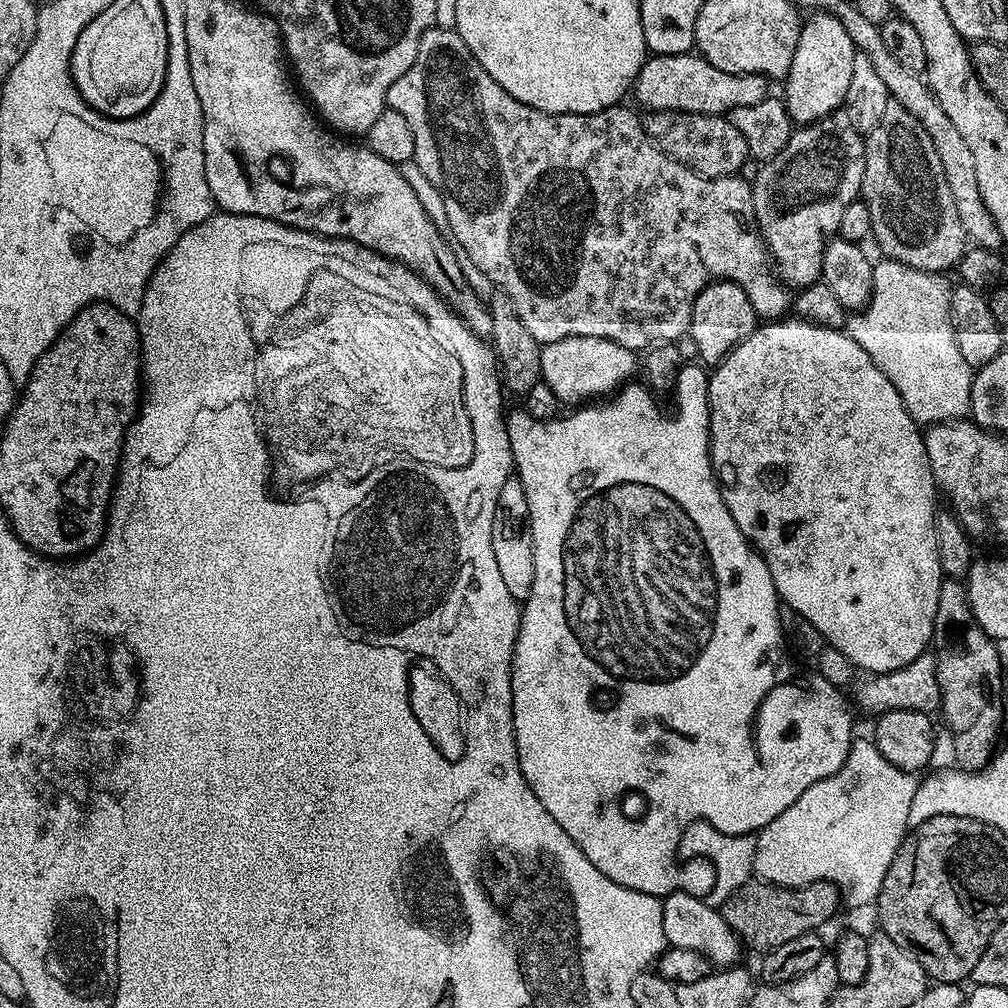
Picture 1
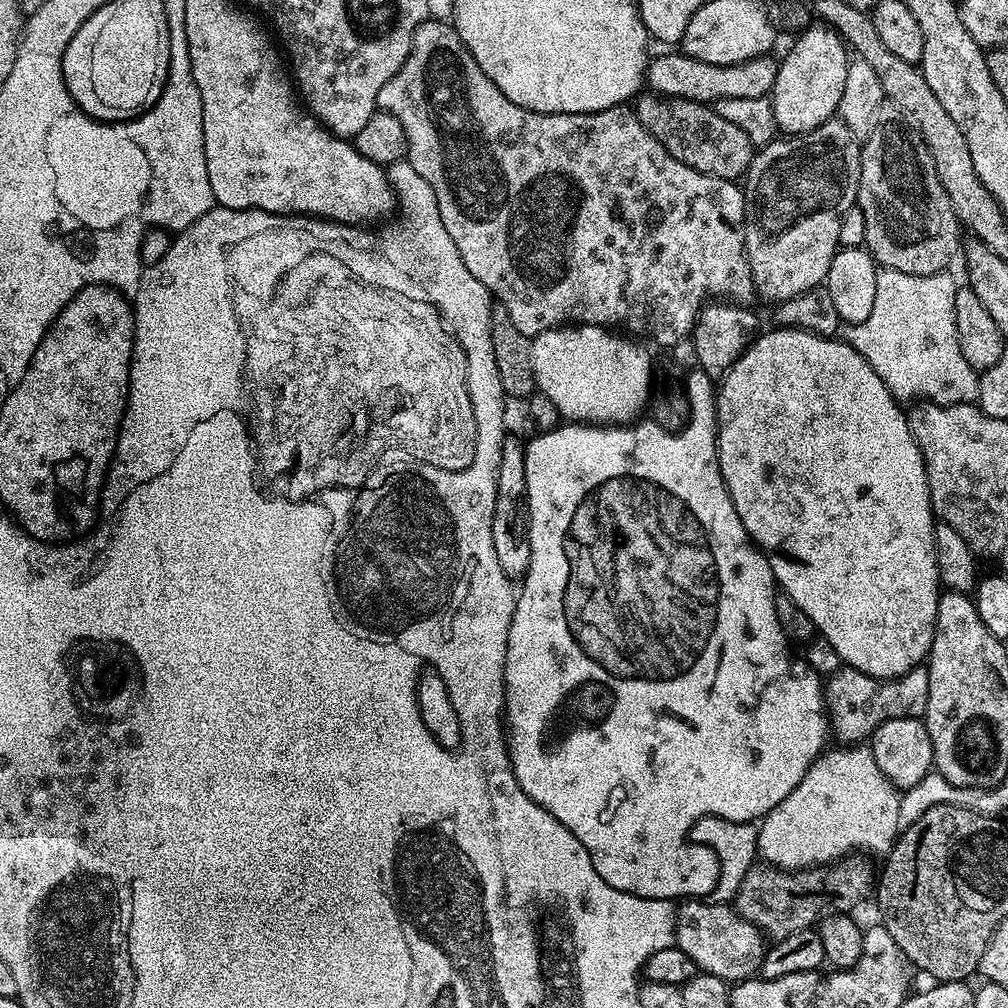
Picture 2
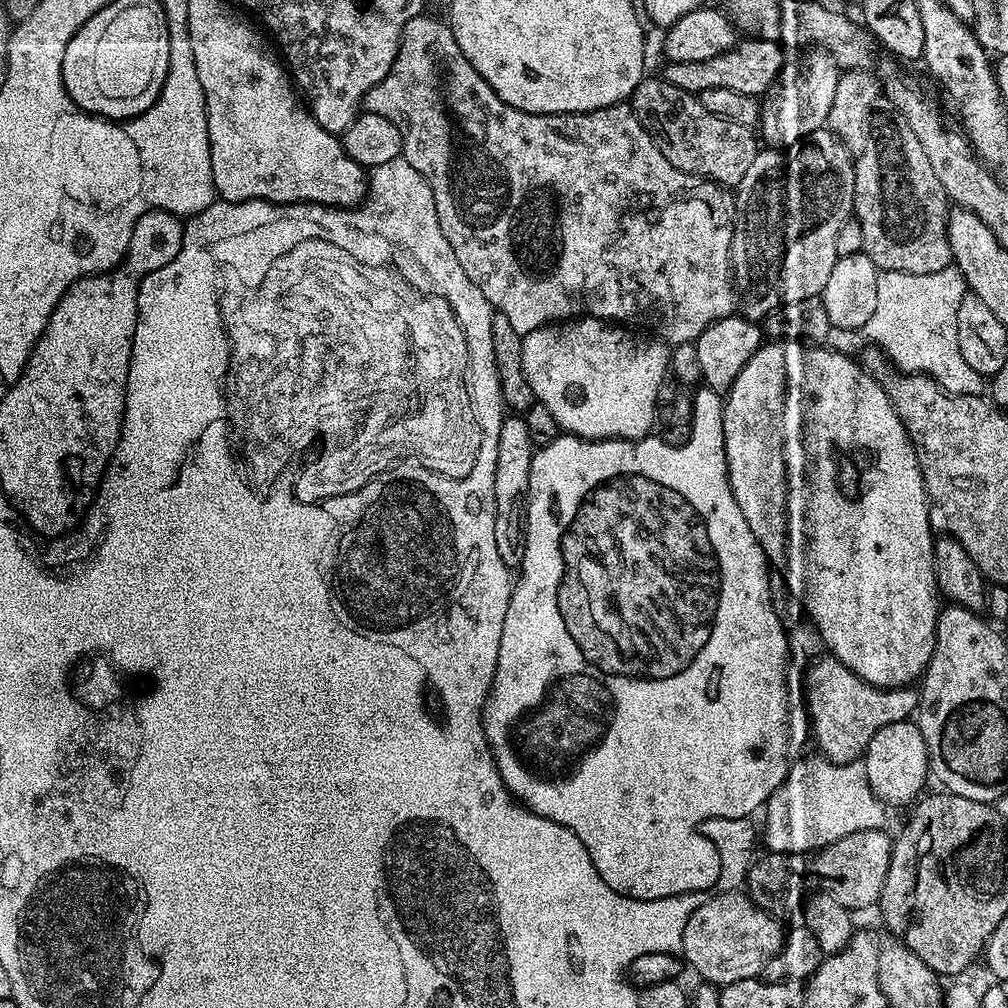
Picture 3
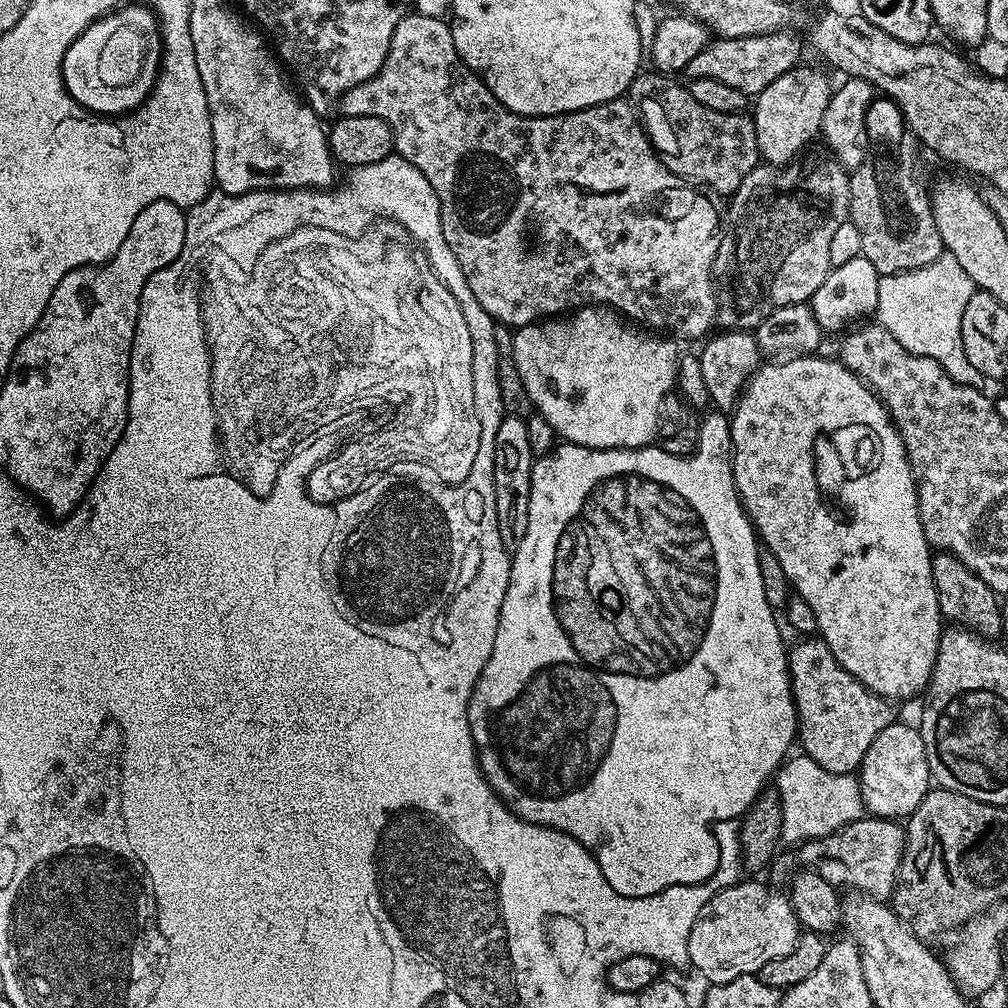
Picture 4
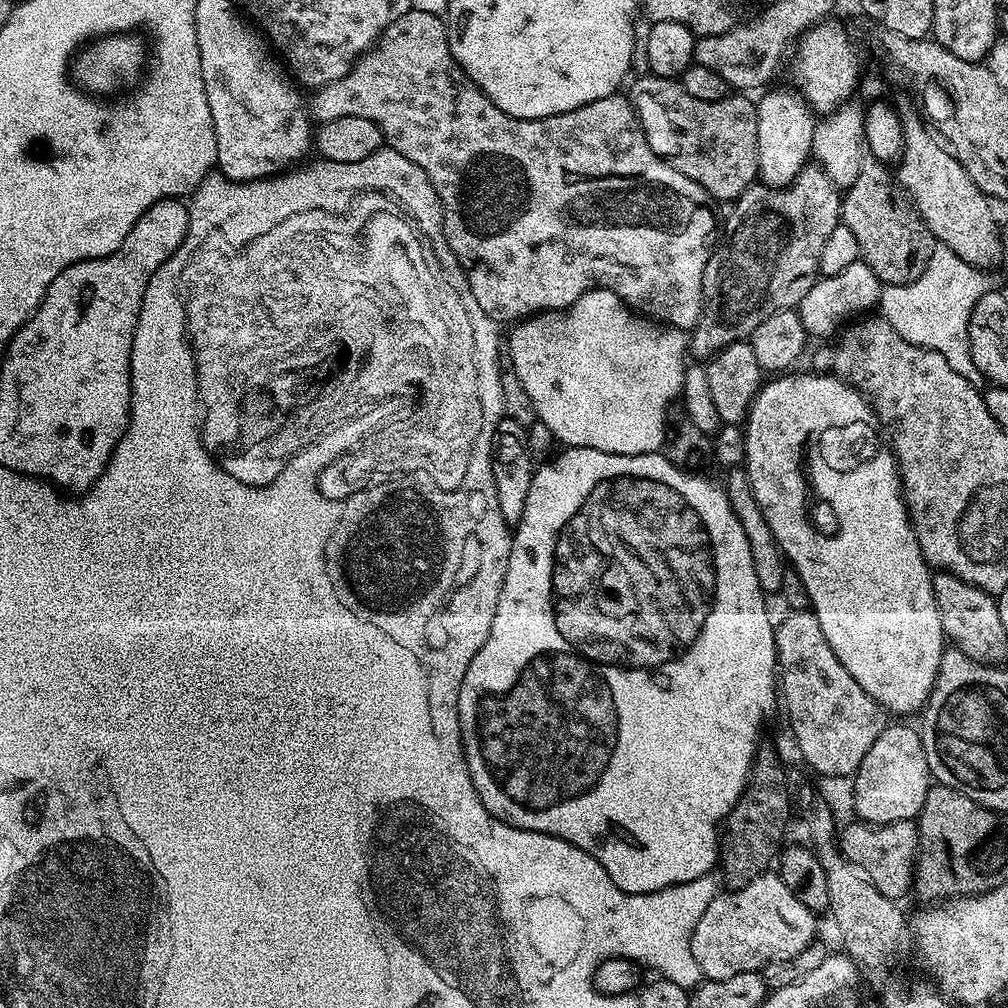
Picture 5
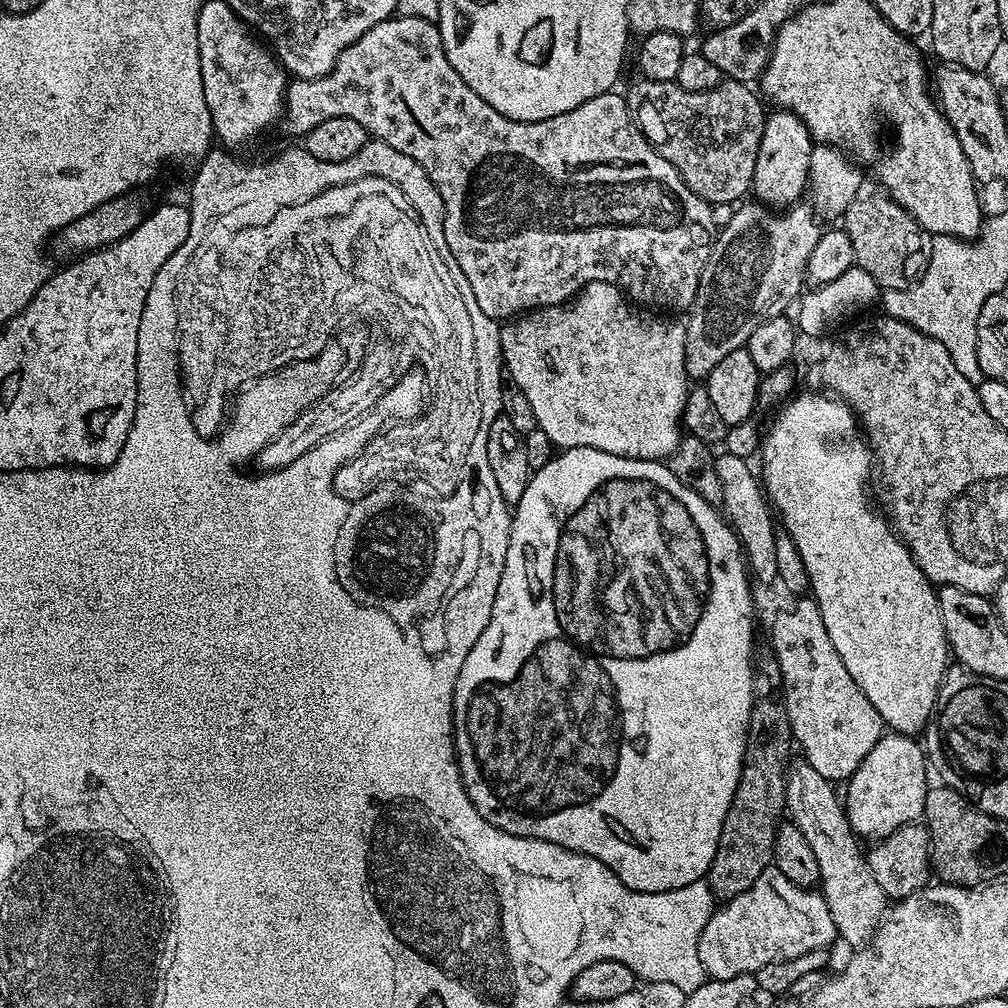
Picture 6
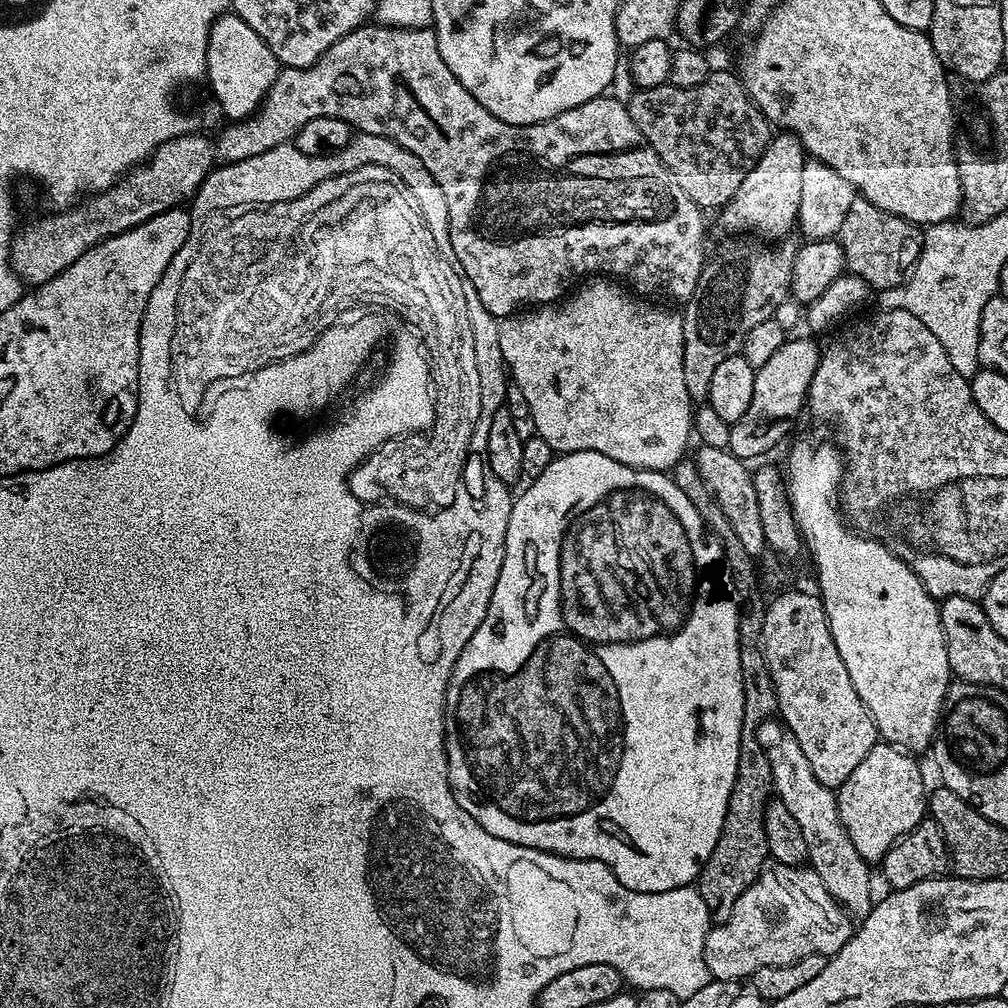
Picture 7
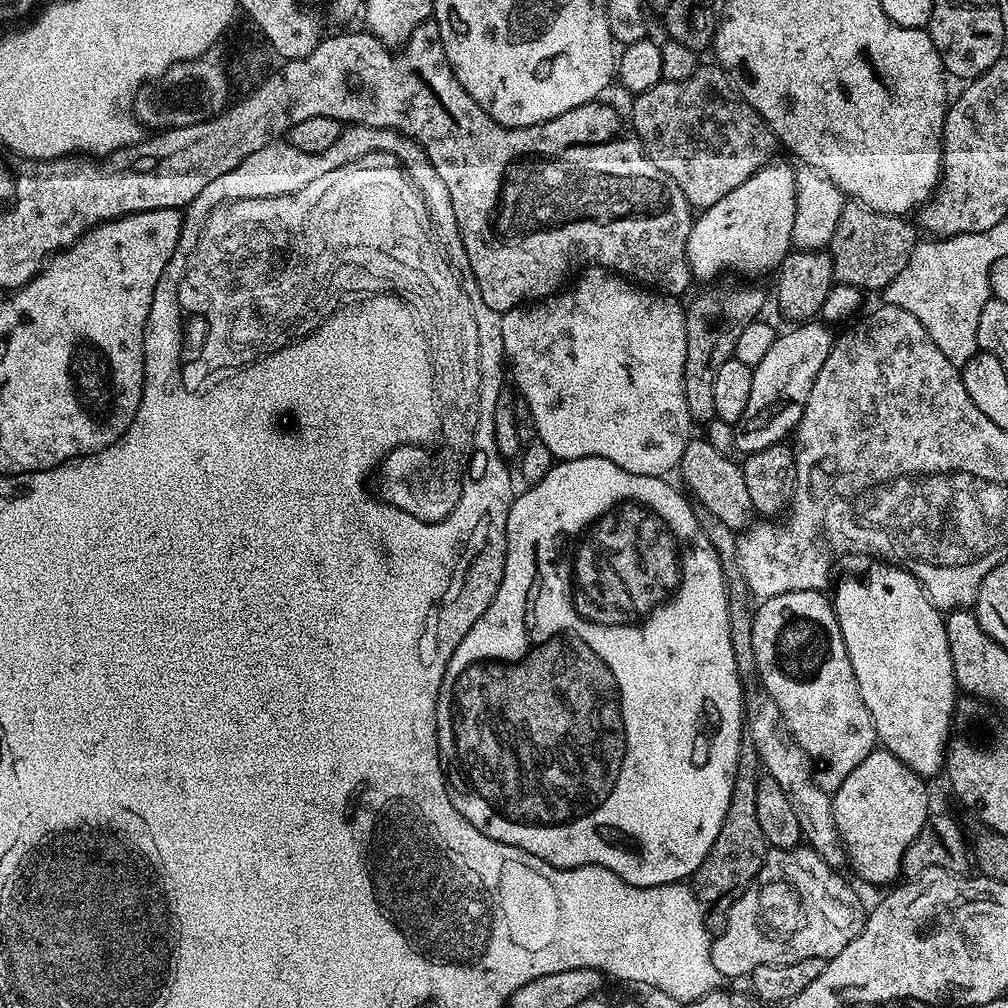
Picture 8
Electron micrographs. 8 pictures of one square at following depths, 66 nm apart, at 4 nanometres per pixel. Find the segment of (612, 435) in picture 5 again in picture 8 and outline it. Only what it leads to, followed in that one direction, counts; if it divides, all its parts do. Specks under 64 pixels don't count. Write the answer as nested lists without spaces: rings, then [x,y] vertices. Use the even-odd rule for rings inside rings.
[[[595,266],[581,271],[575,284],[576,288],[565,287],[553,295],[545,296],[543,300],[534,300],[520,305],[519,308],[511,308],[509,312],[500,316],[502,346],[507,367],[510,369],[510,380],[512,376],[513,382],[511,381],[511,383],[518,393],[519,399],[525,400],[530,406],[537,437],[557,461],[573,460],[574,458],[606,458],[606,462],[614,462],[614,466],[635,476],[664,478],[669,475],[667,472],[675,473],[680,467],[680,459],[683,458],[683,451],[686,450],[688,441],[693,435],[692,427],[694,427],[684,393],[686,322],[684,321],[685,309],[682,304],[680,308],[681,301],[667,294],[661,294],[659,291],[637,286],[631,279],[607,268]]]

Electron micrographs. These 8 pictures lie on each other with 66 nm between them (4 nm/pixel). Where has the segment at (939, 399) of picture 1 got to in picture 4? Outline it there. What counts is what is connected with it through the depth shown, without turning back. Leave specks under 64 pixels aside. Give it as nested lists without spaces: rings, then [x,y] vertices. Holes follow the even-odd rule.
[[[945,250],[926,266],[893,276],[881,276],[874,316],[910,355],[932,358],[954,382],[983,389],[986,377],[978,374],[974,366],[970,366],[966,350],[962,350],[962,313],[966,310],[966,302],[970,302],[973,291],[970,274],[958,266],[958,258]]]

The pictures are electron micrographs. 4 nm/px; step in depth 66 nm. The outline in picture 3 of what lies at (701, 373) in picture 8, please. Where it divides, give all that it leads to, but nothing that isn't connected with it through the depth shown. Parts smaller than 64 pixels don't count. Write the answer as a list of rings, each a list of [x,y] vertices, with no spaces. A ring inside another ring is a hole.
[[[827,126],[814,130],[805,140],[789,148],[781,150],[768,146],[757,151],[750,170],[746,170],[742,182],[734,189],[736,221],[732,227],[728,263],[738,297],[739,315],[760,322],[779,304],[802,302],[802,298],[814,298],[823,293],[830,270],[834,270],[838,259],[834,246],[838,229],[853,215],[855,169],[853,153]]]

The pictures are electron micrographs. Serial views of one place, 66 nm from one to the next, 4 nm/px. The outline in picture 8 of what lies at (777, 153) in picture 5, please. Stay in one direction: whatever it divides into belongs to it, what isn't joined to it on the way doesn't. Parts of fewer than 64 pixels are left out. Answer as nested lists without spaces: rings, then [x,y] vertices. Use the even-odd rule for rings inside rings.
[[[776,163],[762,166],[762,170],[746,178],[738,190],[730,190],[726,198],[718,198],[714,206],[703,209],[693,219],[690,238],[686,242],[686,254],[692,275],[697,281],[715,281],[723,277],[720,276],[723,272],[741,272],[744,276],[771,273],[779,269],[789,252],[793,251],[796,168]]]

